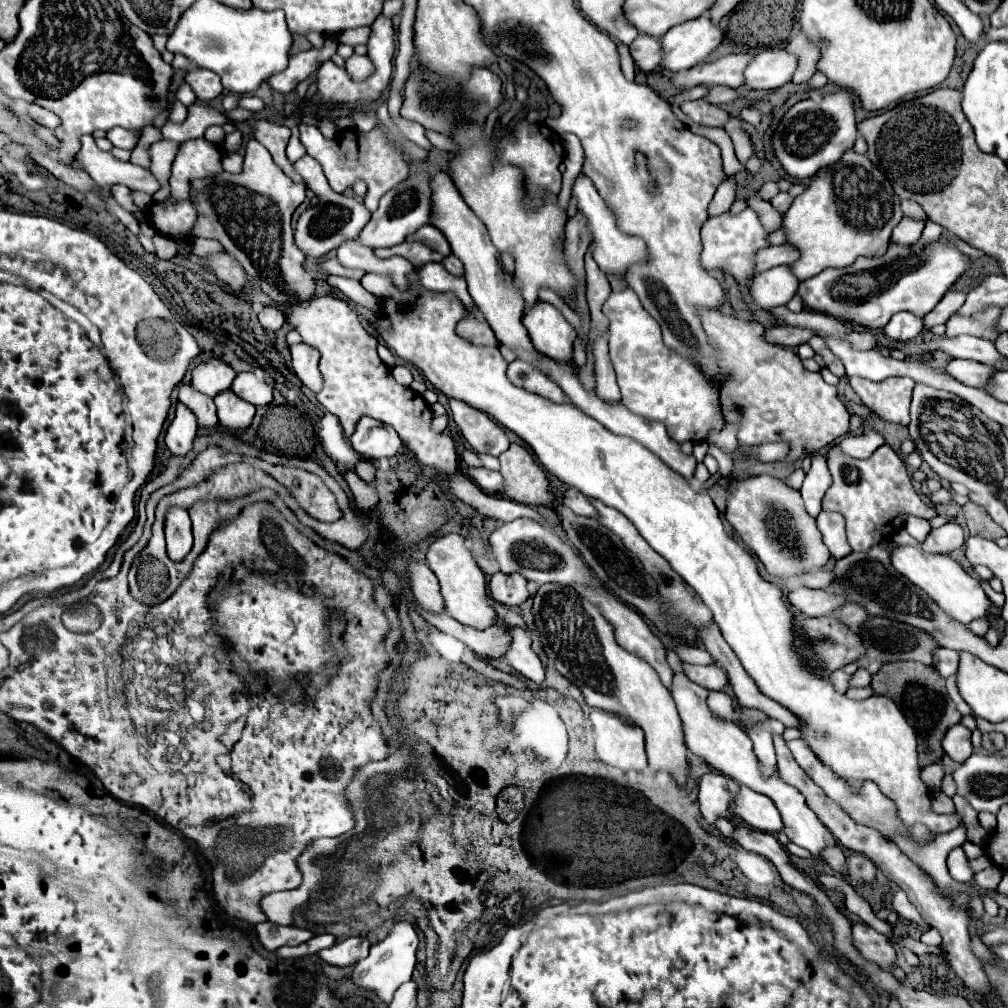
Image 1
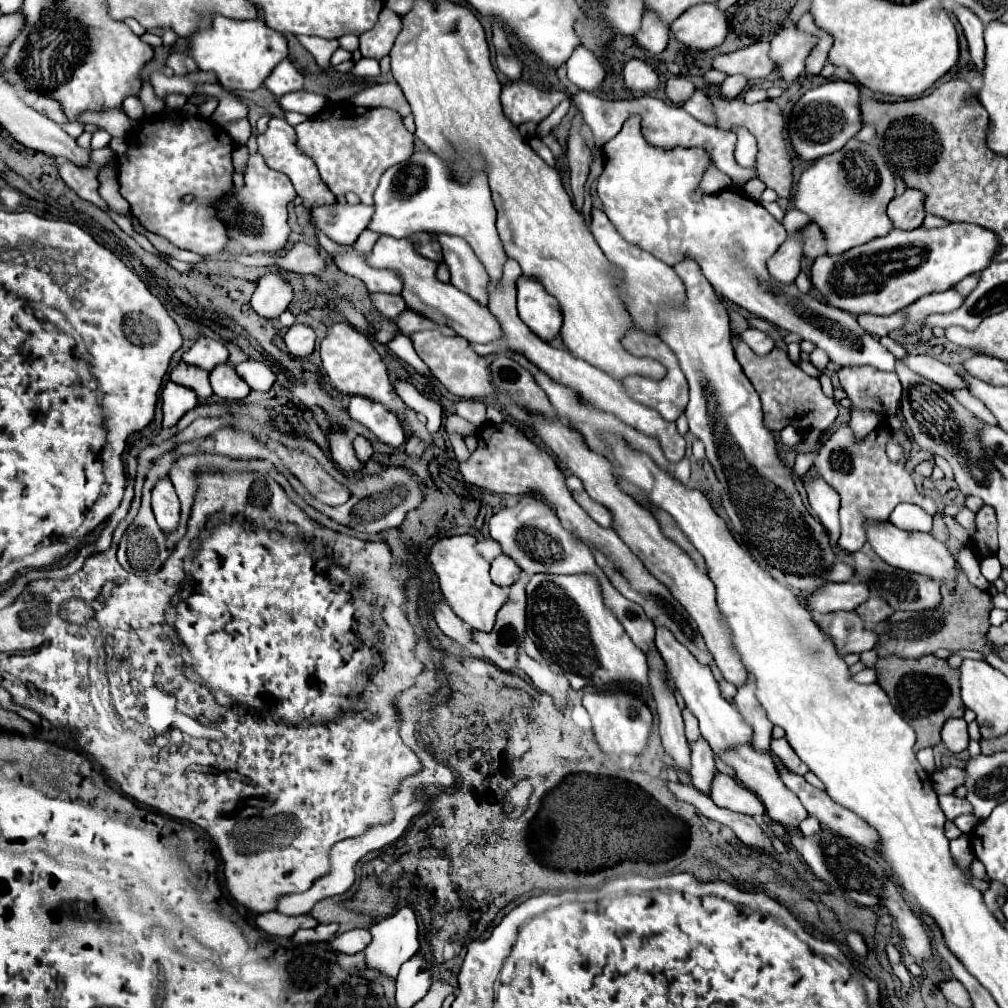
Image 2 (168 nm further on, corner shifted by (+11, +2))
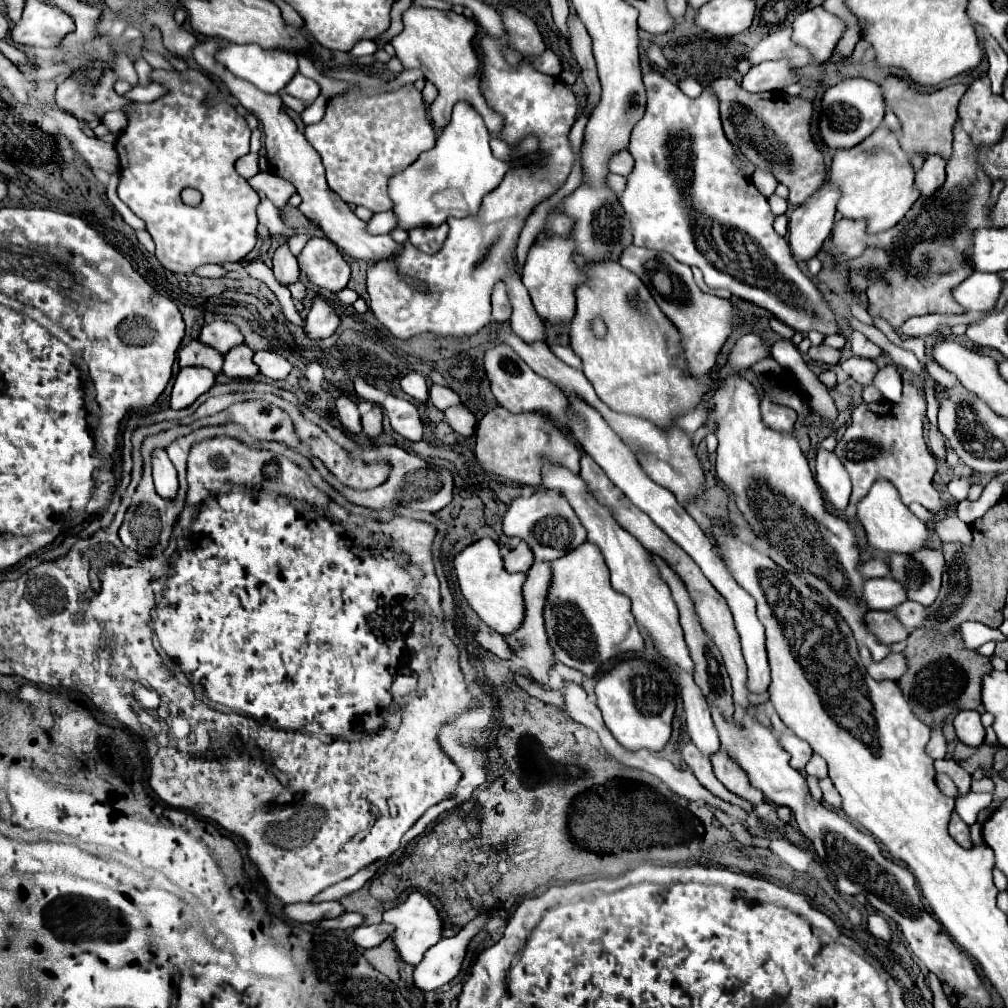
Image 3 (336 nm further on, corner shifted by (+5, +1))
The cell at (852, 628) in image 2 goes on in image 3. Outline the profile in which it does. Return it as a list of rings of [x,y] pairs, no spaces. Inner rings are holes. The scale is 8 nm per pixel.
[[[867,611],[863,617],[869,633],[883,645],[891,645],[909,637],[909,631],[889,611]]]

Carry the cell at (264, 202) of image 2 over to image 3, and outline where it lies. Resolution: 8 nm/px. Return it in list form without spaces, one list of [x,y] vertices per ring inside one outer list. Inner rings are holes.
[[[261,171],[255,175],[255,191],[263,193],[271,203],[275,203],[279,213],[283,213],[283,207],[287,205],[289,197],[297,193],[297,189],[293,187],[291,181],[279,177],[271,171]]]

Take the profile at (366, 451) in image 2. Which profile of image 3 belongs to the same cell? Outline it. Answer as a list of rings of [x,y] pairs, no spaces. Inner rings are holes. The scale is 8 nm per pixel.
[[[373,407],[369,413],[363,415],[363,433],[369,437],[369,439],[375,439],[379,437],[381,433],[381,419],[383,419],[383,413],[379,407]]]

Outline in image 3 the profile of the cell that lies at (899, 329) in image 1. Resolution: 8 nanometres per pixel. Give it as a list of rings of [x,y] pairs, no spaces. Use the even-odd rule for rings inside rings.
[[[973,273],[953,289],[953,299],[965,311],[991,311],[1003,281],[995,273]]]

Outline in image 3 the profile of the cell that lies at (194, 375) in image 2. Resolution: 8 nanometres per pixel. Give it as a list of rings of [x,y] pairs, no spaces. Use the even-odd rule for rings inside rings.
[[[193,339],[187,347],[183,347],[179,351],[179,367],[181,369],[183,367],[205,367],[213,375],[219,375],[221,373],[221,365],[223,365],[221,353],[213,351],[211,347],[205,347],[197,339]]]

